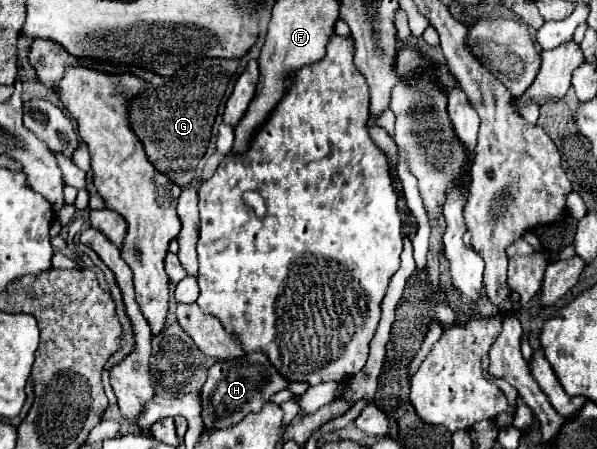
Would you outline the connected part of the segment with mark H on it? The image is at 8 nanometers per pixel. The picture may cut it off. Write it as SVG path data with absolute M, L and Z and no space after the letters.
M261 352L245 354L233 362L215 362L209 368L205 386L201 388L205 428L227 428L241 422L247 414L259 412L263 404L283 388L289 388L289 380L281 378L269 358L265 358L265 354Z

